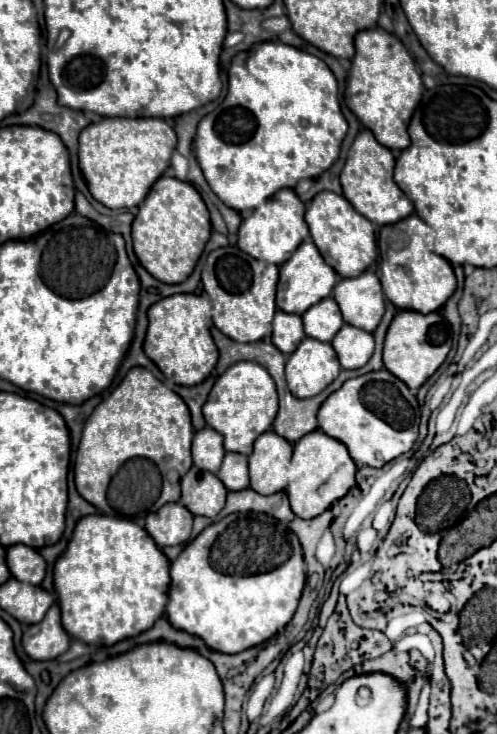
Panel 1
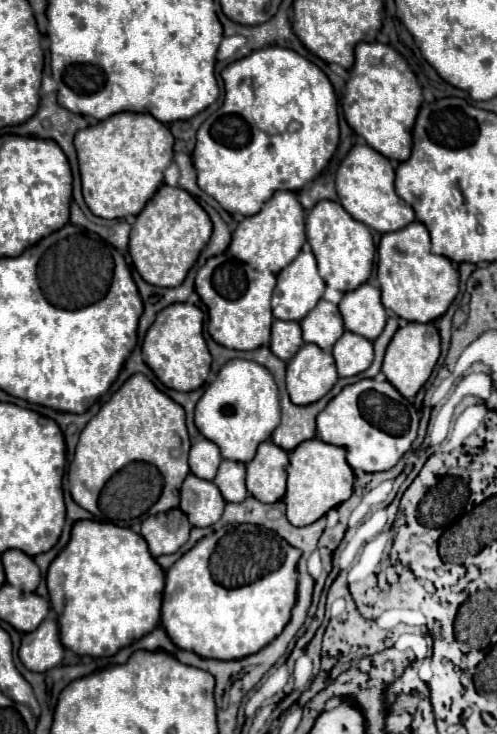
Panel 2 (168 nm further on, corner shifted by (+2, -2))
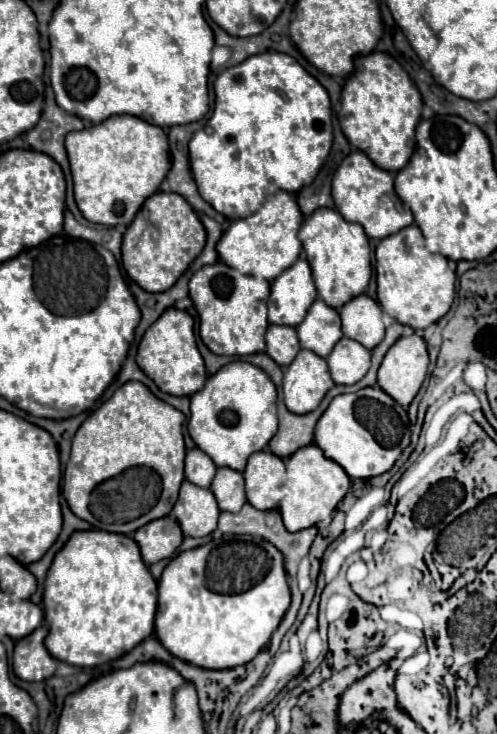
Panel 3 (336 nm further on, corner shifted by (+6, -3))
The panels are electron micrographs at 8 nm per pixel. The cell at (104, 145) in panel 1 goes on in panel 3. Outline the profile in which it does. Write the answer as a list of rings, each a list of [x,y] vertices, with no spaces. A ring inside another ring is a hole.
[[[113,115],[89,129],[71,131],[65,139],[65,147],[71,161],[77,207],[87,221],[99,225],[129,225],[143,201],[159,189],[169,171],[169,143],[165,131],[135,115]]]

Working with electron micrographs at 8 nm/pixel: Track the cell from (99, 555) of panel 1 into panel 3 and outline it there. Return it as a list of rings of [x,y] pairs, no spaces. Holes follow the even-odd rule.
[[[89,529],[75,531],[55,555],[43,591],[49,635],[45,647],[55,659],[79,667],[109,663],[153,635],[157,581],[127,535]]]

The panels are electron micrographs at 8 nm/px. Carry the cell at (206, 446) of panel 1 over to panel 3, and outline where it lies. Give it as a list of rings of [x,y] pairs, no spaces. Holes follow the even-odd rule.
[[[195,447],[195,449],[187,451],[187,457],[185,457],[185,477],[187,477],[187,481],[207,489],[213,481],[215,471],[217,471],[215,463],[201,449]]]

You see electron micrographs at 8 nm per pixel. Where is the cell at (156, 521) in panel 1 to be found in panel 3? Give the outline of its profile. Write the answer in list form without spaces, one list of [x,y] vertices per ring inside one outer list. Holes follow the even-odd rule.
[[[167,515],[137,529],[133,539],[141,547],[143,561],[151,565],[151,563],[157,563],[161,559],[169,559],[175,555],[175,551],[179,549],[183,541],[183,531],[177,519],[173,515]]]

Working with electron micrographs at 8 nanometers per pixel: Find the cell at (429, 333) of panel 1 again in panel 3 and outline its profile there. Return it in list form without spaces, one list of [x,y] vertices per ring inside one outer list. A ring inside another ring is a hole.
[[[403,335],[387,351],[377,372],[377,385],[407,407],[427,375],[427,343],[419,335]]]

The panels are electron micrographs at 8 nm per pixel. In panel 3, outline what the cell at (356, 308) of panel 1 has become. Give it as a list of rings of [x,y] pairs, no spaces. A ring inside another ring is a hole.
[[[357,295],[339,309],[343,321],[343,335],[373,349],[385,335],[383,311],[369,295]]]

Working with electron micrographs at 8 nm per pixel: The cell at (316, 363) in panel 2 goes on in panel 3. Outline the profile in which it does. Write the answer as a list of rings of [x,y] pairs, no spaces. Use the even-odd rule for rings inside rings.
[[[301,349],[283,372],[283,399],[291,413],[313,411],[335,385],[327,361],[309,349]]]

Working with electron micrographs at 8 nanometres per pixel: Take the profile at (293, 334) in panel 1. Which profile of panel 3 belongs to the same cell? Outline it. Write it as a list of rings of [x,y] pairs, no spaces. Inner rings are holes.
[[[269,325],[265,341],[267,341],[267,355],[281,367],[287,367],[301,351],[297,331],[295,327],[289,325]]]

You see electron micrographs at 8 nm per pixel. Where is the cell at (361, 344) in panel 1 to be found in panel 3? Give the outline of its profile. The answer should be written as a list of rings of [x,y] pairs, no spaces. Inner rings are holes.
[[[343,337],[329,353],[327,363],[329,363],[329,371],[335,383],[353,385],[369,371],[371,351],[365,349],[357,341]]]

